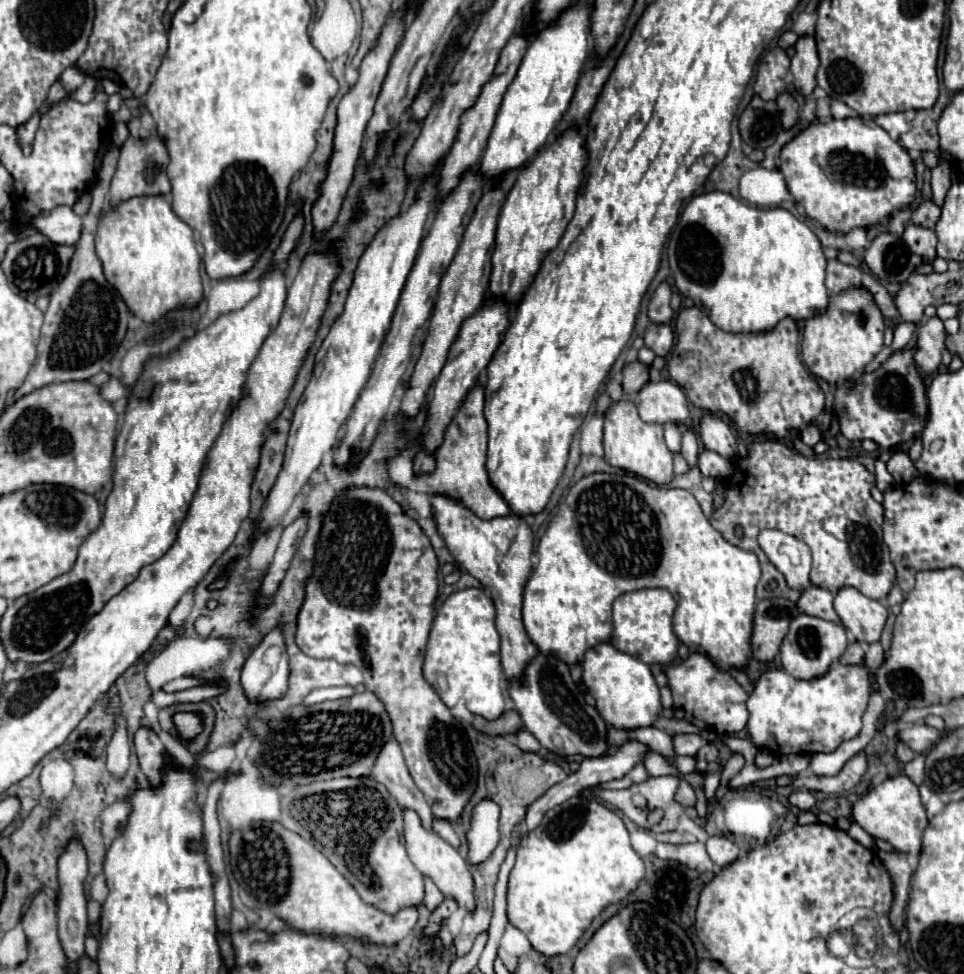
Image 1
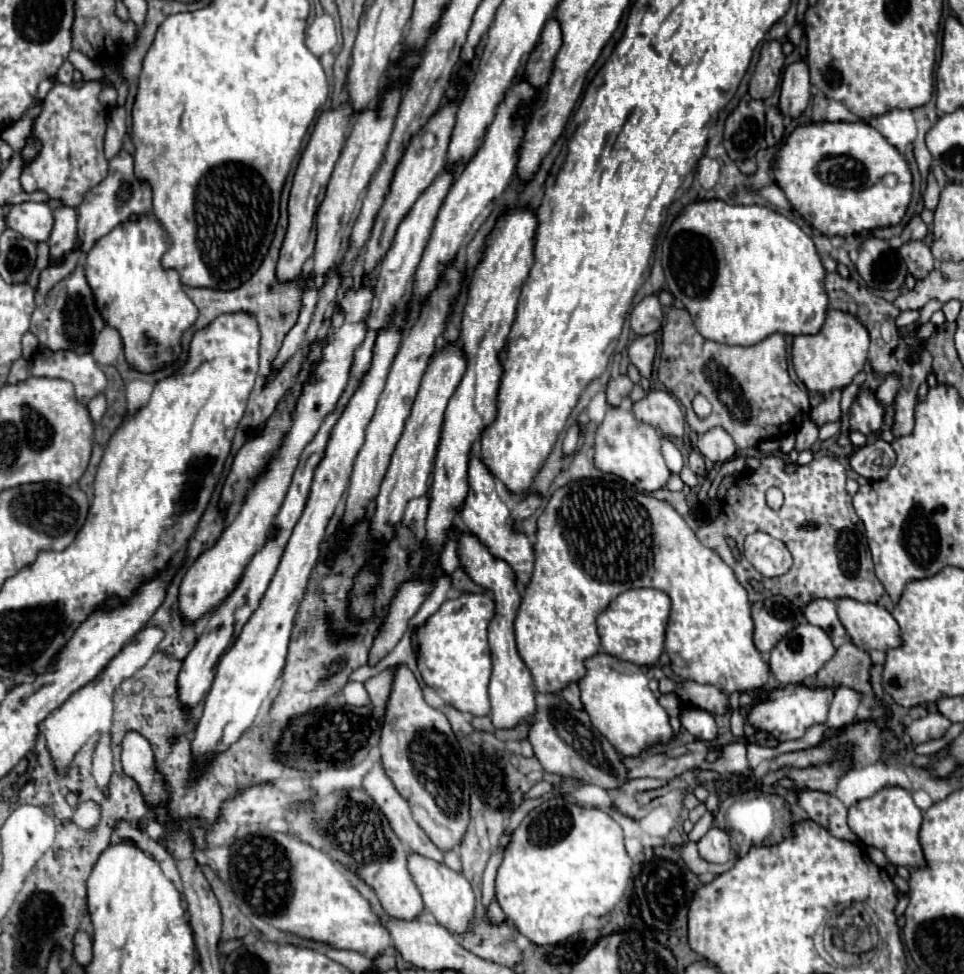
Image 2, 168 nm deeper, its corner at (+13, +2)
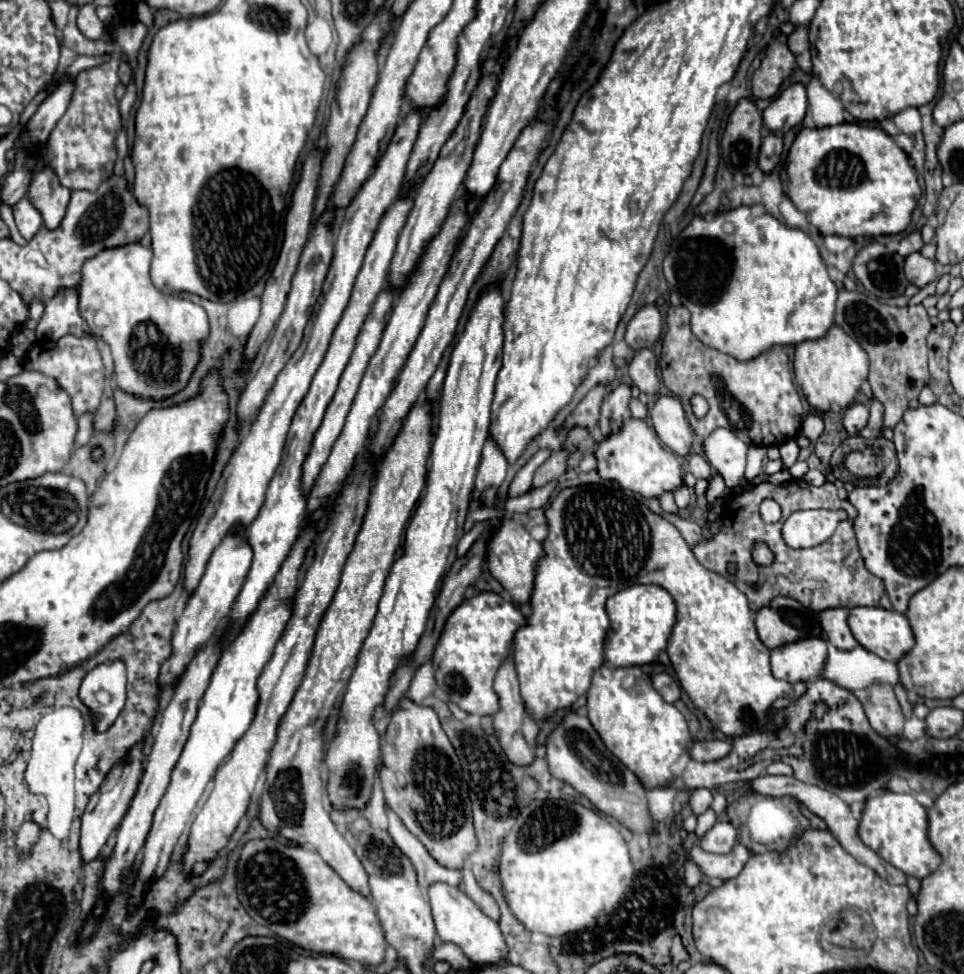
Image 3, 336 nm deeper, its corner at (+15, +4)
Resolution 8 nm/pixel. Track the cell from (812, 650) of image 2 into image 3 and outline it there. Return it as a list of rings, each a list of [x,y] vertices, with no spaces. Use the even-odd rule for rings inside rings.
[[[801,638],[771,650],[773,676],[785,682],[805,682],[821,674],[827,658],[825,638]]]

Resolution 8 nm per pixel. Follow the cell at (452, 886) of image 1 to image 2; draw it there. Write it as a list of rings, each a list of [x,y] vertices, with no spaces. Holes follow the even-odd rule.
[[[409,854],[409,870],[423,896],[425,908],[435,916],[437,924],[441,924],[449,932],[465,934],[473,924],[473,914],[475,914],[475,892],[469,880],[463,874],[453,872],[445,864],[427,860],[425,856],[419,856],[419,854]]]

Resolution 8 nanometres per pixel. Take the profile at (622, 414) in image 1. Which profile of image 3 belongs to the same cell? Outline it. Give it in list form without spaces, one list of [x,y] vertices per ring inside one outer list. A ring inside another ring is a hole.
[[[625,418],[621,430],[607,434],[595,450],[597,472],[605,480],[613,480],[627,490],[633,490],[645,498],[659,498],[667,490],[675,490],[683,484],[681,462],[673,450],[669,450],[659,438],[657,432],[637,418]]]

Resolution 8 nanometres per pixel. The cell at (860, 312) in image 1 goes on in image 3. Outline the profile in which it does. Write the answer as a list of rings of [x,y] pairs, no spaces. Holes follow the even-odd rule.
[[[833,324],[829,332],[819,340],[807,340],[795,346],[795,383],[800,391],[807,396],[809,404],[819,412],[827,412],[833,404],[847,408],[855,394],[859,392],[861,382],[867,378],[869,360],[865,350],[861,350],[855,338],[849,338],[841,326]]]

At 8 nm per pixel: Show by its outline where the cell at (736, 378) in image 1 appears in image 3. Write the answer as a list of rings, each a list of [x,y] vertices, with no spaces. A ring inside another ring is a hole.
[[[669,306],[667,310],[667,334],[659,358],[663,382],[675,396],[679,396],[693,432],[701,438],[715,428],[729,428],[745,444],[759,446],[779,446],[785,440],[795,438],[803,422],[803,404],[793,386],[787,364],[789,358],[783,352],[783,346],[773,346],[753,360],[739,362],[695,338],[689,328],[687,308]],[[693,394],[701,394],[709,402],[709,412],[703,420],[697,420],[691,412],[689,398]]]

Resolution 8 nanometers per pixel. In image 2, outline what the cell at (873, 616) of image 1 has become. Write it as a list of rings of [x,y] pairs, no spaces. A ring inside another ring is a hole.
[[[851,598],[837,600],[837,612],[851,642],[865,650],[891,650],[901,646],[897,620],[879,604],[863,604]]]

